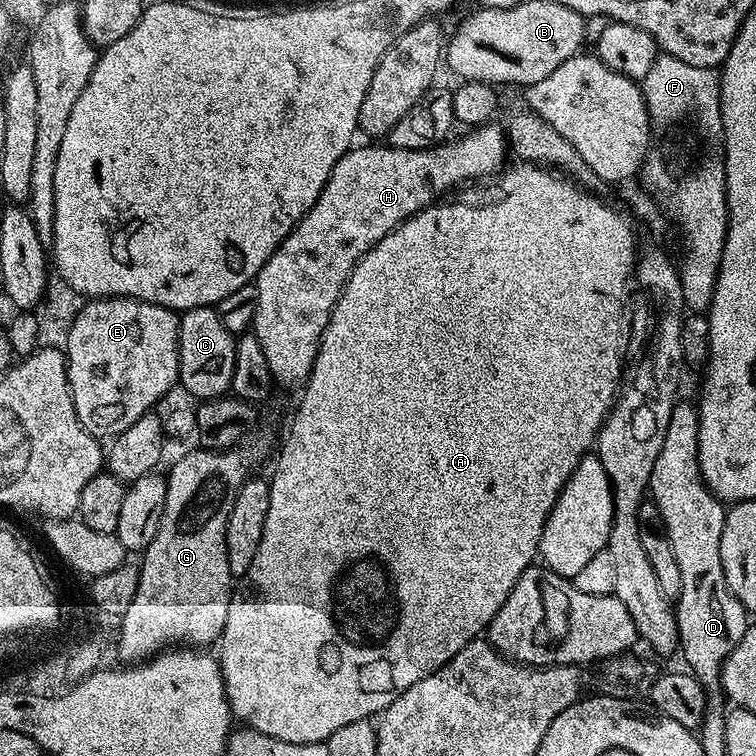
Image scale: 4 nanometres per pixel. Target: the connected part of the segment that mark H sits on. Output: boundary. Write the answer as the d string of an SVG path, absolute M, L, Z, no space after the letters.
M489 122L481 124L479 127L473 127L471 130L465 131L465 136L461 140L457 138L449 139L447 142L434 148L420 148L418 150L402 150L391 146L383 146L384 148L359 148L353 146L349 148L346 154L342 154L342 158L338 158L338 166L334 166L334 170L330 170L330 178L326 182L326 186L322 190L322 194L318 194L318 198L314 202L311 210L301 218L296 224L296 229L278 246L278 250L269 258L262 266L262 270L255 278L256 289L258 290L258 306L256 313L252 319L251 331L258 338L262 350L266 353L266 362L270 366L270 374L273 381L277 385L280 384L284 388L303 389L308 383L308 375L312 372L312 363L316 361L316 355L320 349L320 335L326 330L330 314L334 310L334 306L338 302L338 298L342 294L342 290L346 286L346 282L350 278L350 274L354 270L356 263L360 261L365 254L371 250L378 242L382 242L382 238L386 238L386 234L390 234L408 217L421 212L423 208L430 207L431 204L437 203L451 188L459 189L461 186L467 185L469 182L476 182L479 176L491 177L493 174L499 173L505 167L504 148L506 152L506 133L499 123Z

